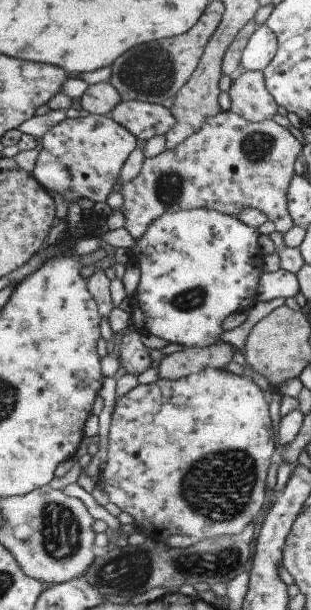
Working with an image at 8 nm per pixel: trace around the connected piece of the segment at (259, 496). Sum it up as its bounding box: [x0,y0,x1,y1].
[97,368,275,544]

